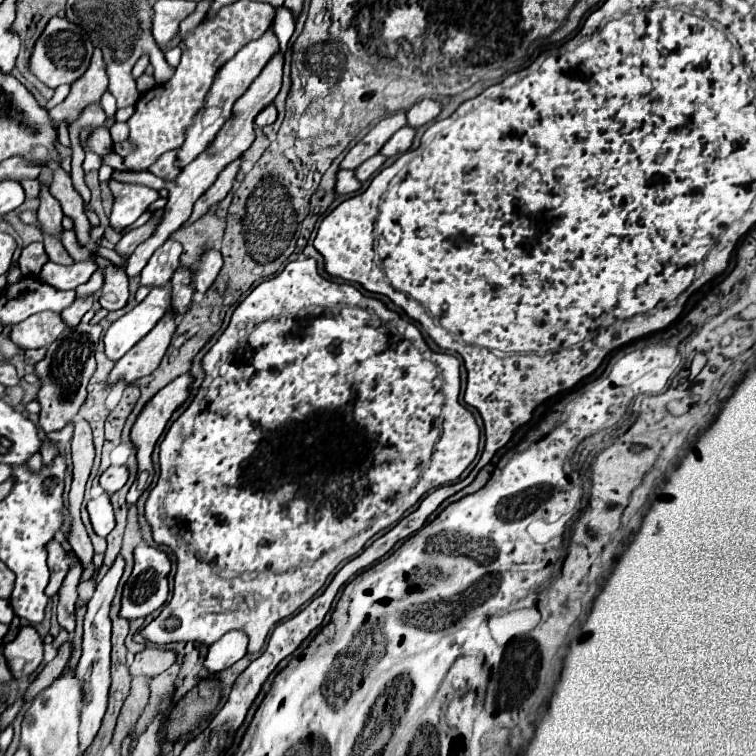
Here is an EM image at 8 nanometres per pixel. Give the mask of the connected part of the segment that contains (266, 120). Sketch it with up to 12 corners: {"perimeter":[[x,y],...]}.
{"perimeter":[[275,105],[267,107],[255,117],[257,127],[271,125],[277,119]]}

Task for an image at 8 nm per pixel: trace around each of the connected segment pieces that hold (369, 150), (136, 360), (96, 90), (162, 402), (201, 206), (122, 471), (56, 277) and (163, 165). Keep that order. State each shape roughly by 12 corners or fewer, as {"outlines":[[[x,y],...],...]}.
{"outlines":[[[405,111],[381,119],[339,169],[355,169],[377,155],[389,137],[405,127]],[[173,309],[115,363],[109,383],[159,367],[175,329]],[[95,49],[89,69],[65,101],[49,109],[55,125],[73,123],[107,89],[105,61]],[[191,375],[163,387],[141,409],[131,441],[137,479],[127,503],[135,503],[153,479],[153,447],[171,413],[187,399]],[[241,159],[219,173],[195,201],[187,225],[203,217],[231,191]],[[113,465],[101,475],[107,495],[125,485],[129,471]],[[47,261],[39,273],[55,289],[75,289],[89,281],[93,261],[71,267]],[[177,150],[164,153],[148,171],[167,181],[181,172]]]}

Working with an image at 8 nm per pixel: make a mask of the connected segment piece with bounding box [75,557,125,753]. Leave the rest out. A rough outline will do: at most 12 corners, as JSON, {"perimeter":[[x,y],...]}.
{"perimeter":[[117,557],[85,613],[81,753],[105,715],[109,691],[109,605],[123,575]]}

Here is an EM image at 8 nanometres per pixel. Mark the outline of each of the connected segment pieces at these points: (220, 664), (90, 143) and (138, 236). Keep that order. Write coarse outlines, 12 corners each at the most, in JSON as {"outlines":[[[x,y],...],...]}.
{"outlines":[[[241,631],[223,635],[209,647],[205,669],[219,673],[247,651]],[[97,127],[87,137],[89,151],[111,153],[113,141],[107,127]],[[159,219],[131,229],[115,245],[121,259],[135,251],[153,233]]]}

